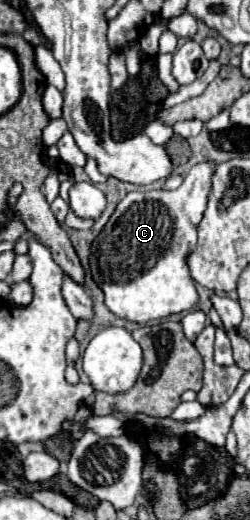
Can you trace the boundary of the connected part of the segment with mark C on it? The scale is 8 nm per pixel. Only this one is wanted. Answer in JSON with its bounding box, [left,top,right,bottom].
[91,162,215,324]

